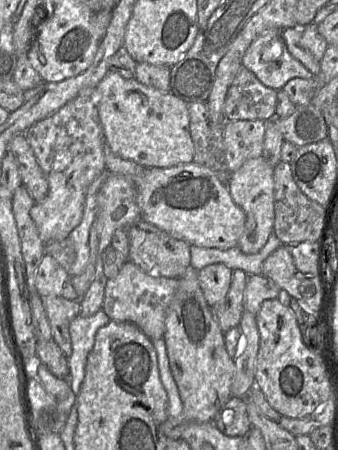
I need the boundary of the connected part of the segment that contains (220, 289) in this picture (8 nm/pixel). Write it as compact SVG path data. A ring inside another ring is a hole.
M222 263L210 264L197 271L200 288L211 308L225 299L232 282L232 273L233 270Z

